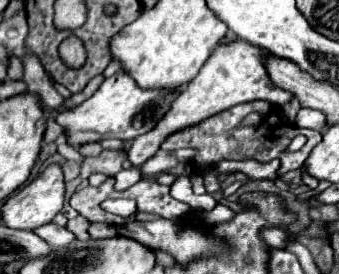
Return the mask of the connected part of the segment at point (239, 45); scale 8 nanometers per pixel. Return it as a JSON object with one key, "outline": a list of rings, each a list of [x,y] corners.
{"outline":[[[233,40],[227,44],[219,44],[213,52],[213,56],[205,62],[205,66],[199,70],[199,74],[195,76],[195,80],[191,80],[185,90],[181,92],[181,96],[177,96],[175,104],[171,106],[171,110],[167,112],[167,116],[147,134],[139,136],[133,140],[131,150],[127,154],[129,162],[132,166],[127,171],[122,170],[116,175],[114,188],[117,191],[126,190],[133,186],[141,179],[141,171],[134,166],[140,166],[149,160],[151,156],[159,150],[159,144],[163,142],[163,138],[171,136],[171,132],[177,132],[181,128],[187,128],[191,124],[197,124],[209,116],[213,116],[215,112],[223,112],[225,108],[243,104],[243,102],[251,102],[251,100],[267,100],[273,106],[283,106],[285,102],[291,100],[291,92],[275,86],[265,70],[265,56],[269,52],[263,52],[263,48],[255,48],[243,40]]]}

